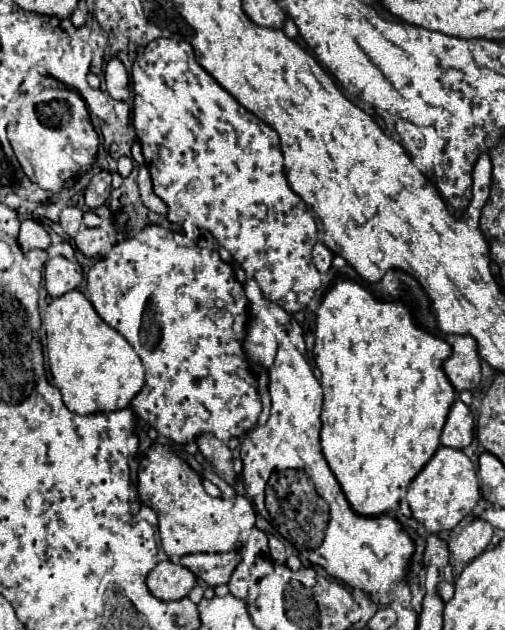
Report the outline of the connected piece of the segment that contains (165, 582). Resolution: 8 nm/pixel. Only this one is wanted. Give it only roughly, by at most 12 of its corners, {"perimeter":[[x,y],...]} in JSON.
{"perimeter":[[158,561],[146,575],[160,601],[190,593],[196,577],[172,561]]}

